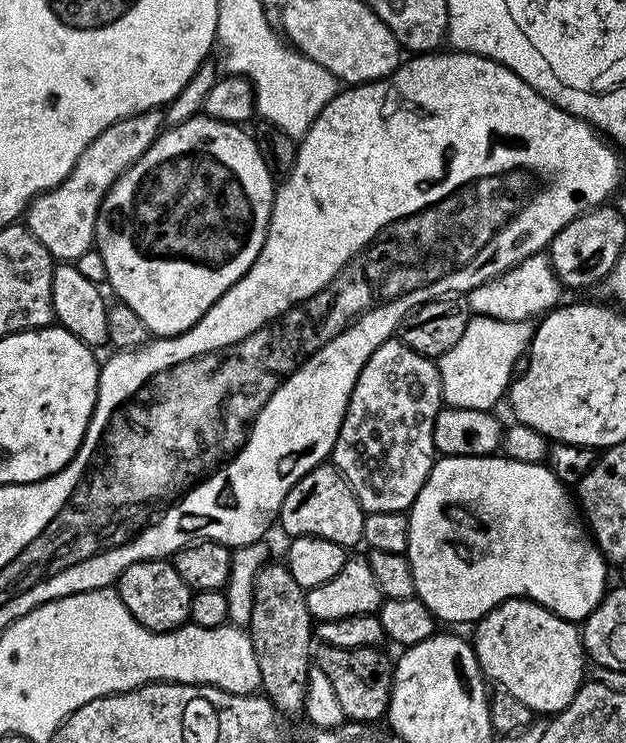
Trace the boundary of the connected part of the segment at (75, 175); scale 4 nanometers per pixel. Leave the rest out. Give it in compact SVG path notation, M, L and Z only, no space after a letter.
M160 110L139 112L106 126L106 130L102 130L102 134L98 134L98 138L94 138L94 142L90 142L86 150L82 150L78 162L74 162L74 170L70 170L70 174L58 187L41 192L32 199L26 209L26 226L32 231L34 238L38 238L42 246L46 246L51 256L60 262L74 262L82 258L82 254L93 251L96 243L96 219L110 186L114 186L116 179L127 168L134 166L134 162L138 162L138 158L142 158L146 150L150 150L164 127L164 113Z

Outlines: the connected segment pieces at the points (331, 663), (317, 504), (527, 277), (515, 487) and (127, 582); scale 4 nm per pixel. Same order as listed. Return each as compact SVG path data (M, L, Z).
M320 644L314 652L315 667L326 674L334 695L338 697L338 706L342 706L342 714L352 722L369 722L368 720L383 721L388 715L390 698L392 697L392 673L394 671L393 657L388 657L380 648L343 648Z
M325 462L314 466L292 487L290 494L282 502L278 513L279 527L284 527L285 537L317 536L326 538L335 544L341 544L346 550L352 550L362 541L362 522L366 513L358 502L354 490L346 478L337 470L335 464Z
M537 254L527 256L501 276L495 276L490 282L470 290L466 295L470 310L475 315L503 320L535 321L561 303L560 292L562 293L560 279L554 274L547 255Z
M503 454L440 456L435 466L430 470L430 474L426 478L426 486L422 486L422 490L413 502L407 517L410 538L408 539L406 555L410 562L410 570L414 574L416 596L428 607L437 621L444 623L445 620L448 624L470 623L469 625L471 625L473 622L479 622L486 613L494 610L502 602L522 599L533 600L535 604L542 605L546 610L550 610L556 616L561 616L564 620L583 622L600 604L600 599L604 597L605 591L609 587L609 565L599 548L596 547L596 541L592 539L589 529L578 511L578 504L573 493L552 473L552 469L547 463L514 462Z
M171 559L139 560L126 570L115 582L116 593L122 598L126 610L134 614L134 618L142 626L152 632L170 632L174 628L189 623L190 602L192 601L192 588L182 582L178 570L174 570Z

